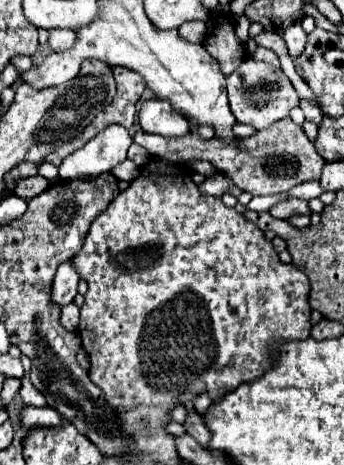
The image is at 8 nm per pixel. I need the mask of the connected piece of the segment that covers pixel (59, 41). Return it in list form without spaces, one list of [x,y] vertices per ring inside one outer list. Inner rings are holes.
[[[65,29],[49,31],[49,47],[53,51],[71,49],[75,45],[75,39],[77,39],[77,33],[73,33],[73,31],[65,31]]]

